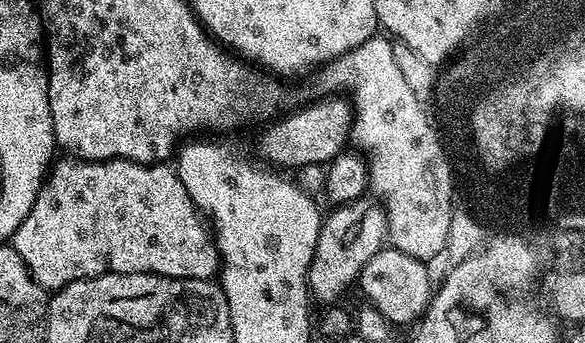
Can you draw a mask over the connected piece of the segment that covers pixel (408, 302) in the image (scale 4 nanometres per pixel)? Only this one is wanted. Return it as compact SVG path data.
M392 247L381 248L359 272L357 289L367 296L366 304L376 309L392 326L410 326L418 322L427 310L427 302L433 292L433 281L431 285L431 277L422 264L426 265L420 258L413 258L405 251L397 251Z

